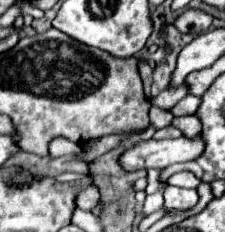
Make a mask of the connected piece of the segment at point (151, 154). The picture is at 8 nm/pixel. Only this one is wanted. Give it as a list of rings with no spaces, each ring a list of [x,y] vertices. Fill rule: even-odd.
[[[177,137],[177,139],[163,139],[163,141],[141,141],[133,149],[129,149],[121,157],[121,165],[127,171],[137,171],[137,169],[151,169],[159,167],[165,169],[171,163],[181,163],[181,161],[193,161],[203,153],[203,137]]]

